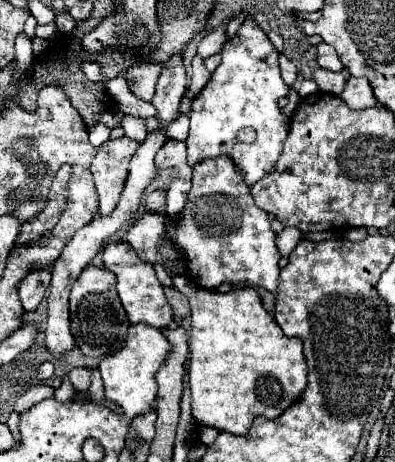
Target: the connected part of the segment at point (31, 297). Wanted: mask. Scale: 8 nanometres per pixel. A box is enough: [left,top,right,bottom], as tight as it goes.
[19,270,51,312]

